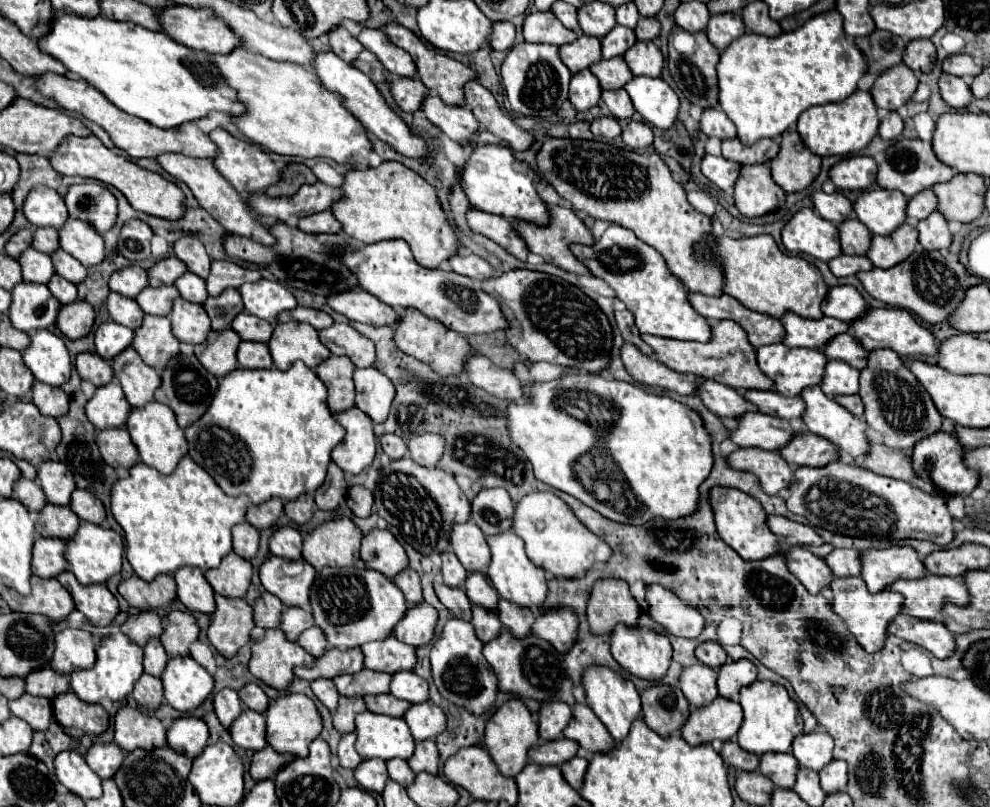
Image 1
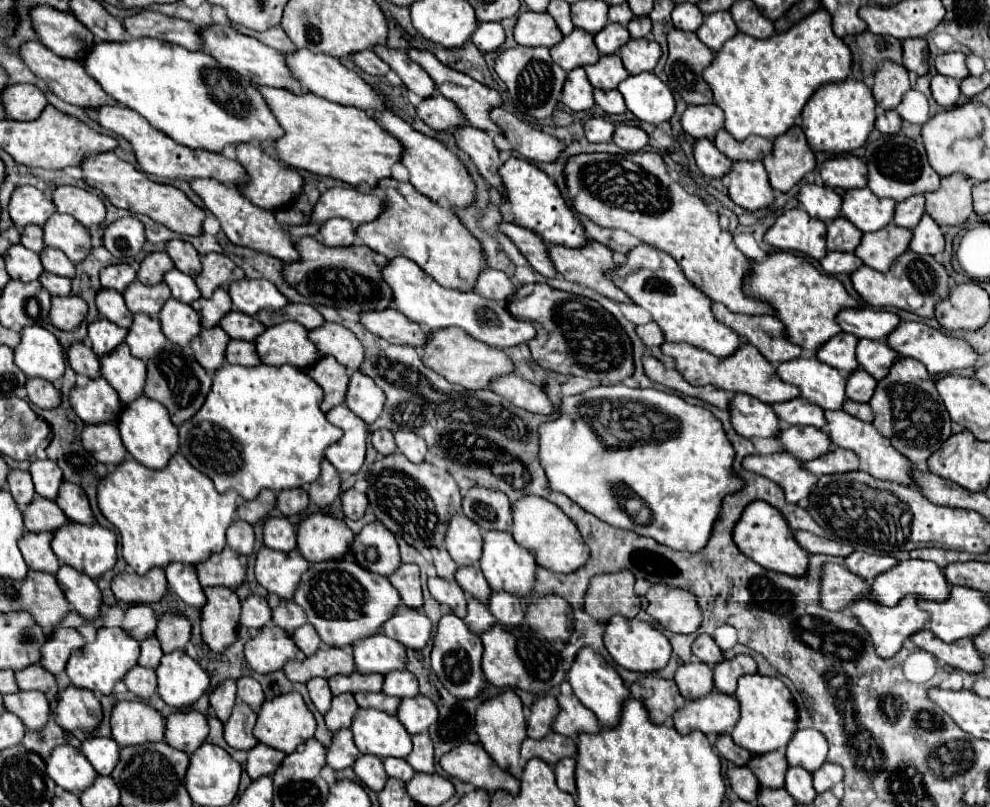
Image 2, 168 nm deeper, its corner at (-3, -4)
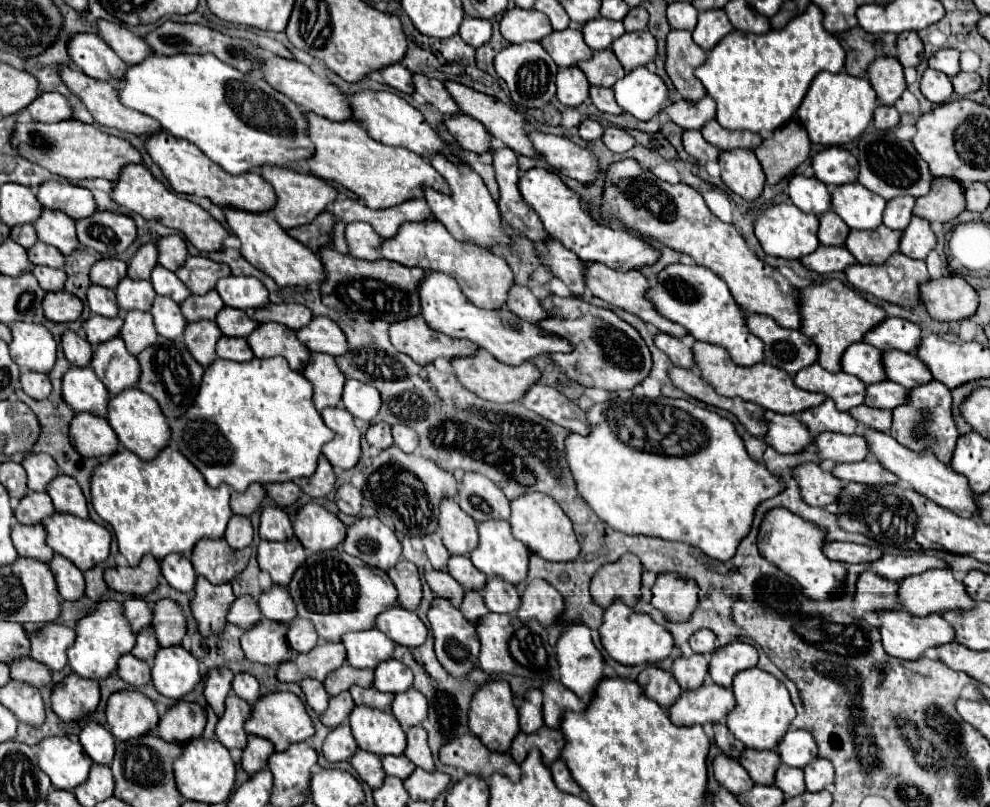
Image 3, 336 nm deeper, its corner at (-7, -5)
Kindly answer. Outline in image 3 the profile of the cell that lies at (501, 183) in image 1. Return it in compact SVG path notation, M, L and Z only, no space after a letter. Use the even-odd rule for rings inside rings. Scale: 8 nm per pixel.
M531 168L523 172L519 190L525 202L533 206L533 210L541 218L547 234L559 240L565 248L573 250L583 262L601 262L619 272L629 272L643 266L653 266L659 260L659 250L639 238L635 232L629 232L621 226L605 226L595 222L589 212L589 204L569 186L565 186L557 174L547 172L545 168Z

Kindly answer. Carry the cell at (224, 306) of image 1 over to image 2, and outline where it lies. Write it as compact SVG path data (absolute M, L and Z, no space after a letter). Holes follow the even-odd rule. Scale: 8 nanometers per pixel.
M219 287L211 299L197 299L195 303L191 303L191 307L201 315L201 325L207 329L207 327L215 327L219 325L219 319L223 319L233 303L231 303L231 297L227 295L227 291L223 287Z

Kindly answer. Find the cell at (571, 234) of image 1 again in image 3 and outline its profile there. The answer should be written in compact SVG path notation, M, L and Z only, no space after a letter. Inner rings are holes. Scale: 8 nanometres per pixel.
M593 262L593 264L587 264L587 274L585 274L585 278L587 278L587 288L593 292L593 296L597 296L597 298L601 298L601 300L605 300L605 302L609 302L609 304L613 304L613 306L619 306L619 308L623 308L623 310L627 310L627 312L639 316L643 322L655 326L659 332L669 334L669 336L675 336L675 338L683 338L683 336L689 334L683 326L679 326L679 324L671 322L671 320L663 318L663 316L657 312L657 308L651 304L651 300L647 300L647 288L651 288L651 284L647 282L647 278L645 278L639 270L619 272L619 270L607 268L605 264Z

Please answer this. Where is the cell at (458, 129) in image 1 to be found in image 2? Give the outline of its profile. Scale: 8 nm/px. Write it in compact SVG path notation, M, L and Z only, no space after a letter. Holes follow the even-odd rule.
M459 125L453 131L453 135L457 141L457 147L471 157L471 161L475 163L477 171L485 177L485 181L493 187L501 187L499 185L501 179L497 173L497 169L501 167L501 159L495 149L493 137L487 131L471 125Z

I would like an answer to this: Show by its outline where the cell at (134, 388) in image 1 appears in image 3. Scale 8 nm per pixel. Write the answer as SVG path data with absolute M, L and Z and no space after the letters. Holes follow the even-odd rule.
M119 336L99 344L93 352L89 366L93 368L97 378L105 384L109 394L133 388L139 380L139 362L135 356L127 352Z

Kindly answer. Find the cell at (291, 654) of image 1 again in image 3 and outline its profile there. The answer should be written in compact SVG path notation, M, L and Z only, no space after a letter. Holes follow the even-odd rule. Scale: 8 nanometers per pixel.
M261 618L261 622L243 632L241 648L251 662L279 666L281 662L291 660L295 656L285 636L287 636L287 624Z

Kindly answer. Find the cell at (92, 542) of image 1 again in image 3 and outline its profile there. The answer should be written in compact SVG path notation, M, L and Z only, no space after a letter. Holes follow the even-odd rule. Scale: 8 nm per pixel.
M55 512L49 518L45 518L41 524L47 530L47 544L53 548L53 552L69 558L81 570L89 570L109 556L111 534L107 528L103 528L101 524L97 524L93 520L83 520L79 516Z

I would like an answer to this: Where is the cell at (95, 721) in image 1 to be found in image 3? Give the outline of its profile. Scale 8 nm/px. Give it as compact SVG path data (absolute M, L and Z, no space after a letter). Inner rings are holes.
M73 672L51 690L51 708L63 722L81 720L99 704L99 684L83 680Z

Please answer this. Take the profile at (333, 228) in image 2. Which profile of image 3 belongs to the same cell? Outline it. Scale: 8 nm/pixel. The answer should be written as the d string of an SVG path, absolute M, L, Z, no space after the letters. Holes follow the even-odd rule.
M351 222L345 230L347 236L347 244L351 250L351 256L361 258L361 260L377 260L381 258L381 254L377 256L383 238L365 222Z

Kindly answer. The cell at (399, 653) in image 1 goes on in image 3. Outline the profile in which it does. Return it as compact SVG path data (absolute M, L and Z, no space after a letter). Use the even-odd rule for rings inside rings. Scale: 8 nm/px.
M377 628L343 634L347 664L353 668L375 668L379 662L393 658L395 642Z

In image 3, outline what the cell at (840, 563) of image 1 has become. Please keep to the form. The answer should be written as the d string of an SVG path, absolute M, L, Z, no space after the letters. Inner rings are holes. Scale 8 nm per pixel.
M911 554L911 556L883 556L881 560L875 560L869 564L877 574L889 578L889 580L905 580L907 576L921 574L931 568L949 568L943 558L931 556L931 554Z

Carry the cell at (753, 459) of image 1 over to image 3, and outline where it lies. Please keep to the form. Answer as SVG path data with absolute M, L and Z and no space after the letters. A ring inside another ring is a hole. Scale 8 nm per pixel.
M807 462L795 468L795 478L801 486L801 496L809 506L827 506L839 500L839 492L845 486L831 472L821 470L819 464Z

